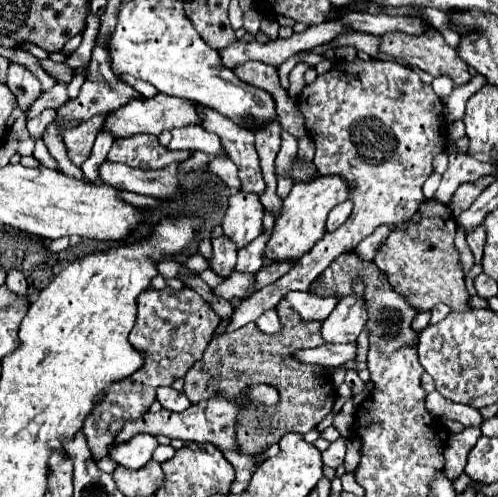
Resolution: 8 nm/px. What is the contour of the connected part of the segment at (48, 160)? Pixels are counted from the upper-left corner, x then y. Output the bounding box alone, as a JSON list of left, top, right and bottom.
[33,139,58,170]

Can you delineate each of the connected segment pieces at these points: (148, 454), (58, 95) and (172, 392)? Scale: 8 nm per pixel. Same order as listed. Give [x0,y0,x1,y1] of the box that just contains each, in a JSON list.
[[108,435,158,469],[26,83,68,119],[158,387,190,411]]

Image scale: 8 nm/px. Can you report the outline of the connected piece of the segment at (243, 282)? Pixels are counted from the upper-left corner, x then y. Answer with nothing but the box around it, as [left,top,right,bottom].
[214,271,256,297]

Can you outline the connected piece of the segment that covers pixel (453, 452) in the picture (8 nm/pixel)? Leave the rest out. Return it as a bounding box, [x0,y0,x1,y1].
[444,427,482,481]

